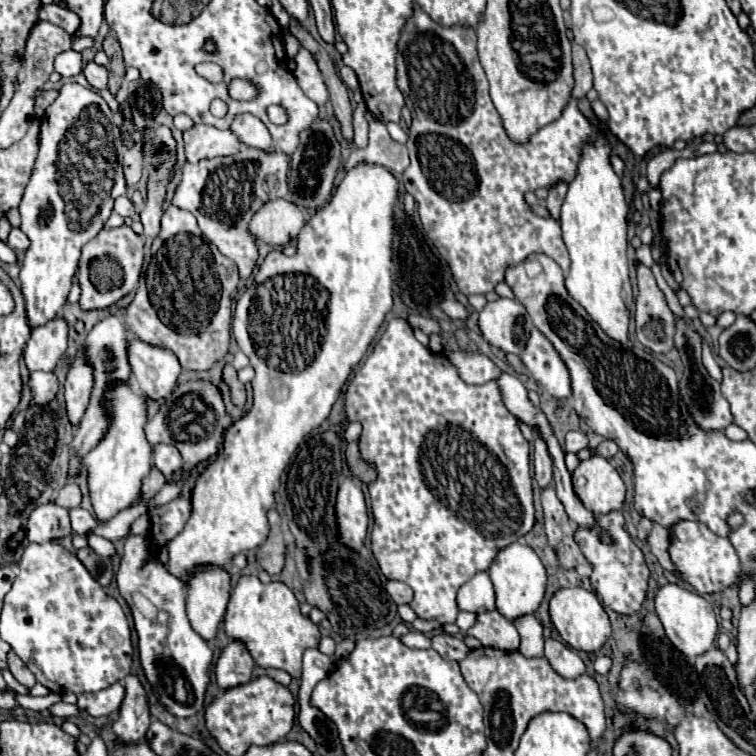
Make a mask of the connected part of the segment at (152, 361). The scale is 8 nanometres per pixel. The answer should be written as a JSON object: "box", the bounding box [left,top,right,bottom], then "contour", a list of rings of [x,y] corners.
{"box":[128,335,182,399],"contour":[[[128,335],[128,363],[138,387],[152,399],[164,399],[176,387],[182,373],[176,355],[162,347],[150,347]]]}

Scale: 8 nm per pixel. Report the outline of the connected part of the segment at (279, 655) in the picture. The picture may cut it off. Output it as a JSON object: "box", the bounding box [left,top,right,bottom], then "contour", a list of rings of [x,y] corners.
{"box":[224,575,320,677],"contour":[[[244,575],[236,583],[224,615],[224,627],[232,639],[242,639],[250,647],[256,665],[284,669],[290,677],[300,677],[302,653],[308,647],[318,647],[320,641],[318,625],[300,613],[294,593],[278,581],[264,585],[254,575]]]}

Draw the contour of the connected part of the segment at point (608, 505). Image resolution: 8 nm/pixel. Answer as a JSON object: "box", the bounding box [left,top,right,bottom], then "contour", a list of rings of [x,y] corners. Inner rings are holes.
{"box":[572,455,626,515],"contour":[[[592,455],[572,473],[573,489],[588,511],[604,515],[624,505],[626,487],[608,459]]]}

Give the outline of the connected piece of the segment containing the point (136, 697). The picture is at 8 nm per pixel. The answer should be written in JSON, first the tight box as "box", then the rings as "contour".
{"box":[112,675,150,743],"contour":[[[136,675],[126,677],[126,697],[120,707],[120,715],[112,725],[112,731],[124,743],[140,743],[150,725],[150,711],[146,709],[146,691]]]}

